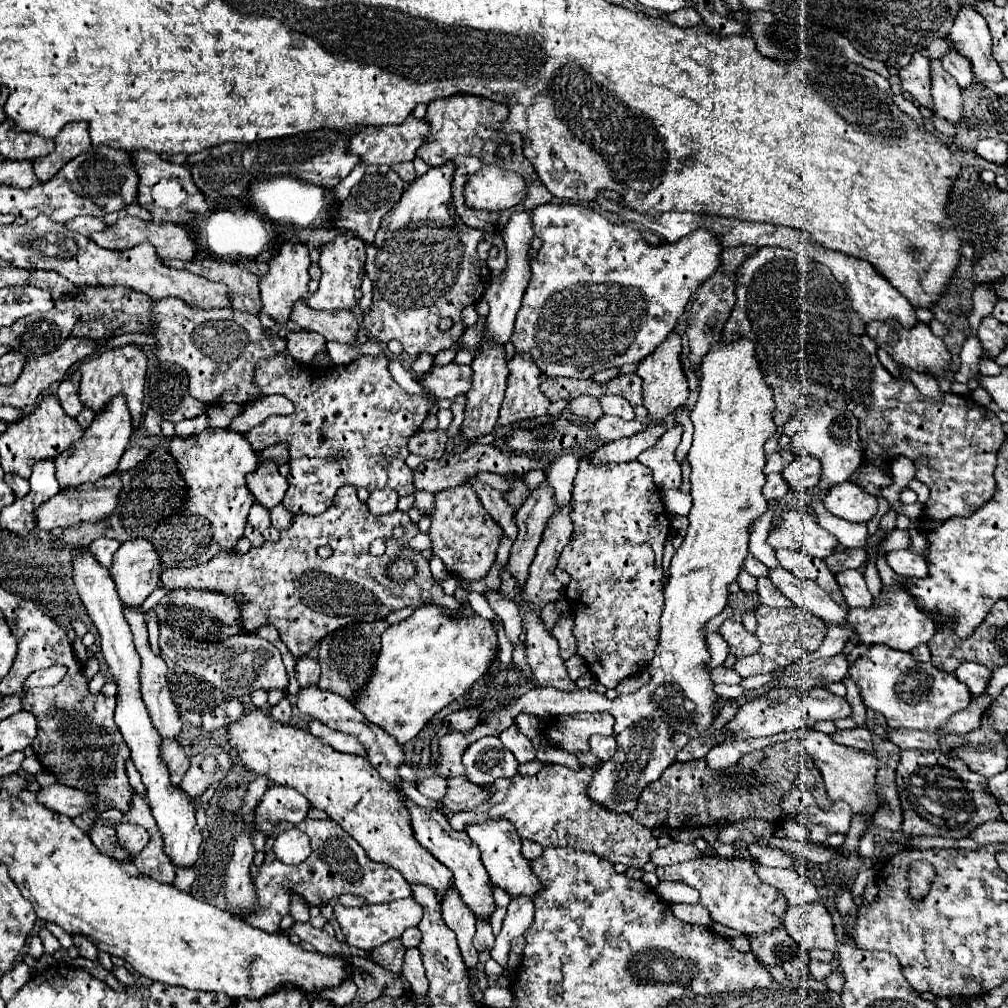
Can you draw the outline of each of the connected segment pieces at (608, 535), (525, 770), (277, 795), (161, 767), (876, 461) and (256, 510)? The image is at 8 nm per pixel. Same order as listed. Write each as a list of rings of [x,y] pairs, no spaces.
[[[582,459],[574,479],[570,507],[574,531],[560,555],[558,567],[570,575],[564,597],[574,615],[576,647],[578,655],[586,661],[596,679],[606,689],[614,689],[634,671],[642,671],[650,657],[654,657],[660,631],[658,619],[664,607],[662,549],[668,537],[670,521],[662,505],[660,491],[652,479],[652,471],[642,463],[612,463],[606,467],[594,467]]]
[[[534,759],[534,761],[530,761],[530,763],[522,763],[520,767],[518,767],[518,773],[520,775],[536,775],[542,767],[546,767],[546,765],[550,765],[548,761],[540,761],[540,759]]]
[[[270,787],[256,809],[256,823],[262,823],[262,833],[268,835],[270,829],[274,829],[274,823],[278,823],[278,819],[296,825],[306,819],[308,809],[310,803],[298,791],[290,787]]]
[[[74,549],[72,561],[74,561],[74,583],[78,589],[78,595],[100,633],[102,655],[104,655],[108,669],[118,685],[118,695],[116,695],[118,707],[116,707],[114,721],[116,721],[120,733],[124,735],[124,741],[128,743],[128,747],[132,751],[132,761],[134,761],[136,769],[140,771],[142,781],[148,789],[146,797],[150,801],[148,805],[152,809],[152,815],[156,819],[156,825],[158,825],[162,841],[164,841],[164,853],[168,855],[170,863],[176,869],[180,869],[180,867],[188,869],[200,857],[202,835],[196,825],[192,799],[186,799],[182,795],[182,789],[170,787],[170,775],[166,771],[166,765],[160,759],[160,741],[162,739],[154,731],[154,725],[150,723],[146,705],[142,703],[142,697],[140,697],[140,659],[138,659],[138,653],[136,653],[136,647],[132,641],[132,631],[124,617],[124,607],[120,603],[120,597],[116,593],[116,587],[114,587],[114,581],[110,579],[108,569],[98,567],[98,563],[94,563],[94,559],[90,559],[86,549]]]
[[[760,247],[756,251],[756,255],[752,255],[750,259],[746,259],[742,263],[742,267],[738,267],[736,271],[736,305],[734,311],[730,315],[730,323],[726,323],[726,331],[724,331],[724,341],[732,343],[738,337],[746,337],[750,339],[756,347],[756,361],[760,363],[760,369],[764,373],[764,381],[768,387],[772,387],[774,391],[774,423],[778,423],[778,427],[782,427],[794,413],[802,411],[804,407],[808,407],[810,403],[826,403],[836,407],[836,405],[844,405],[850,413],[854,413],[854,417],[858,419],[858,435],[860,435],[860,443],[862,443],[862,451],[864,451],[864,461],[858,467],[858,471],[852,475],[852,481],[856,485],[860,485],[866,493],[878,497],[880,489],[892,483],[892,475],[890,475],[890,463],[904,455],[910,457],[916,465],[916,479],[922,481],[924,485],[928,485],[930,489],[930,499],[924,503],[924,511],[922,511],[922,521],[918,521],[918,529],[924,533],[930,533],[932,529],[940,527],[946,519],[950,517],[970,517],[976,509],[980,509],[986,501],[992,499],[992,495],[996,493],[996,479],[994,479],[994,469],[996,469],[996,453],[1000,449],[1000,445],[1004,443],[1006,435],[1002,431],[1002,423],[1000,419],[988,411],[986,407],[974,403],[970,397],[962,397],[962,395],[954,395],[954,393],[944,393],[944,403],[936,403],[924,395],[920,395],[920,391],[904,379],[894,379],[890,377],[890,373],[882,367],[882,363],[876,357],[876,343],[868,337],[866,327],[862,325],[862,319],[858,319],[858,315],[854,315],[854,311],[850,311],[850,301],[846,299],[846,291],[842,289],[842,285],[834,279],[834,275],[830,273],[830,269],[814,259],[810,259],[806,253],[796,253],[790,249],[782,249],[782,247]]]
[[[254,503],[250,509],[250,515],[248,515],[248,523],[262,533],[264,529],[270,527],[270,511],[266,511],[264,507],[258,507],[258,503]]]

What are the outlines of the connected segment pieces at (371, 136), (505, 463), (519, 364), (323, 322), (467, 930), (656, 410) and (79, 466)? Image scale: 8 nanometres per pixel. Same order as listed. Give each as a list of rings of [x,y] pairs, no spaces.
[[[410,115],[402,127],[382,127],[382,131],[362,131],[348,143],[350,155],[358,155],[368,165],[394,165],[412,161],[416,149],[428,135],[428,123]]]
[[[474,443],[474,447],[468,447],[466,451],[462,453],[456,453],[456,455],[444,455],[442,459],[434,459],[434,461],[424,461],[420,465],[420,469],[416,469],[414,473],[414,485],[418,491],[444,491],[444,489],[450,489],[450,487],[458,487],[458,485],[464,485],[468,479],[474,479],[478,473],[484,473],[484,471],[492,471],[492,473],[498,473],[498,475],[514,475],[514,477],[522,477],[524,473],[532,471],[532,469],[540,469],[544,471],[548,465],[552,463],[552,459],[530,459],[526,455],[518,455],[518,453],[512,453],[508,449],[502,449],[498,445],[480,445],[480,443]]]
[[[514,355],[508,363],[508,387],[500,407],[500,425],[516,425],[518,421],[546,415],[550,401],[540,391],[542,373],[528,355]]]
[[[300,299],[292,311],[292,321],[304,329],[324,335],[328,341],[340,341],[354,345],[358,323],[350,311],[314,311],[306,307],[306,299]]]
[[[450,891],[450,895],[446,895],[446,903],[442,903],[442,919],[456,933],[466,971],[476,969],[478,951],[472,945],[472,937],[476,933],[476,919],[474,915],[470,915],[470,909],[458,899],[456,891]]]
[[[670,333],[668,339],[662,343],[662,347],[658,347],[658,351],[654,351],[654,355],[648,355],[636,369],[636,375],[642,377],[642,399],[644,399],[644,407],[648,409],[648,419],[652,421],[662,421],[668,415],[672,415],[680,405],[686,403],[690,389],[686,383],[686,375],[682,371],[682,363],[680,363],[680,335],[678,333]]]
[[[124,399],[110,401],[110,407],[102,415],[96,415],[92,425],[84,431],[82,439],[76,443],[74,451],[66,451],[66,455],[60,455],[60,459],[54,461],[56,465],[56,479],[60,489],[76,489],[82,483],[98,481],[102,477],[112,475],[118,469],[118,461],[122,453],[126,451],[134,429],[130,427],[130,413],[126,411]]]

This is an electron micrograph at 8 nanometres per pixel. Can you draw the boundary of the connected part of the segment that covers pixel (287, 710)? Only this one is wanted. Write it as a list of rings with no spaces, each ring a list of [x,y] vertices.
[[[284,697],[278,705],[274,705],[274,707],[270,709],[270,713],[272,713],[272,717],[274,717],[276,721],[280,721],[280,723],[288,723],[290,717],[292,717],[292,703],[290,703],[290,699]]]

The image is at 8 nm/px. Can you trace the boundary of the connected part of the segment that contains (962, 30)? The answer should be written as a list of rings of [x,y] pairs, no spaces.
[[[962,7],[962,11],[954,19],[950,39],[956,43],[958,53],[972,63],[976,81],[982,83],[1004,79],[998,63],[992,57],[992,43],[986,21],[974,11],[974,7]]]

